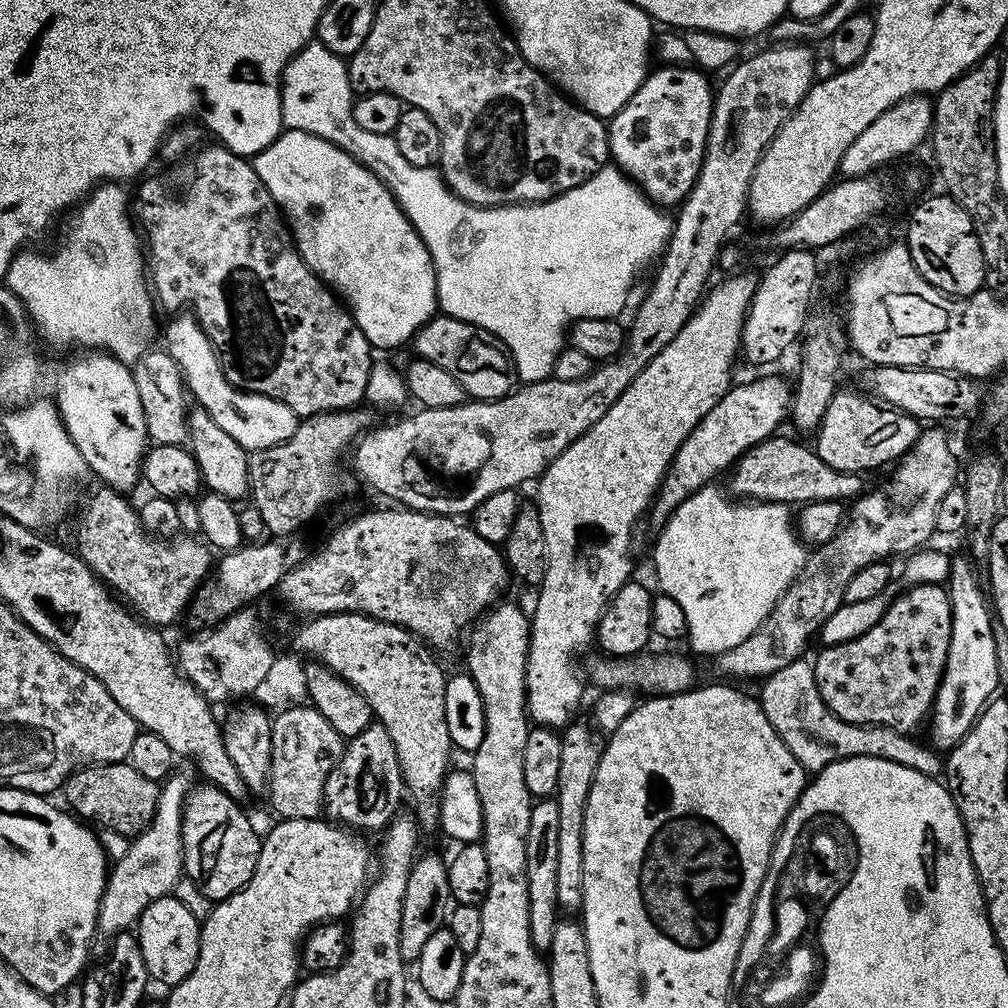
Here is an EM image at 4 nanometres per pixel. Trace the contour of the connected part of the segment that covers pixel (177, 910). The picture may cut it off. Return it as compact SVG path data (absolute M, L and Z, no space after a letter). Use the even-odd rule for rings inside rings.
M173 894L155 899L136 923L136 937L149 977L156 983L181 984L197 965L200 953L200 920Z

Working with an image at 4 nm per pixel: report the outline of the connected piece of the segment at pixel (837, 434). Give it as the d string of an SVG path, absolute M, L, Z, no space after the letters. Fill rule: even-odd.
M840 390L833 396L830 406L826 406L820 427L815 429L814 447L826 466L834 466L834 470L843 472L864 474L867 468L880 468L888 463L891 465L910 451L921 434L922 424L910 414L889 408L857 392Z

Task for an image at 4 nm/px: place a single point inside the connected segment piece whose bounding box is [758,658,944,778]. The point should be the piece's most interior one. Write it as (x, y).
(790, 699)

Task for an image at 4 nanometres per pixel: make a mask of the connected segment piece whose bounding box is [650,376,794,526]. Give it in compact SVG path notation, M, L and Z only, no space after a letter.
M760 376L745 384L733 383L714 410L710 410L710 414L706 414L706 418L702 418L700 425L688 435L678 454L674 454L650 509L650 517L656 526L663 526L686 498L711 485L719 472L727 473L744 453L773 435L779 429L776 427L789 419L793 391L793 385L786 384L780 376Z

